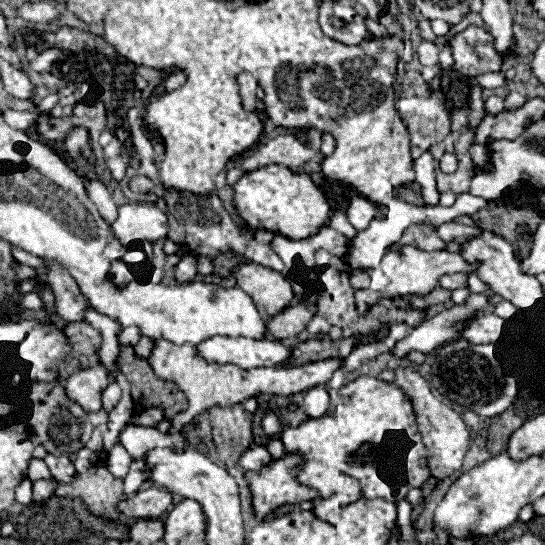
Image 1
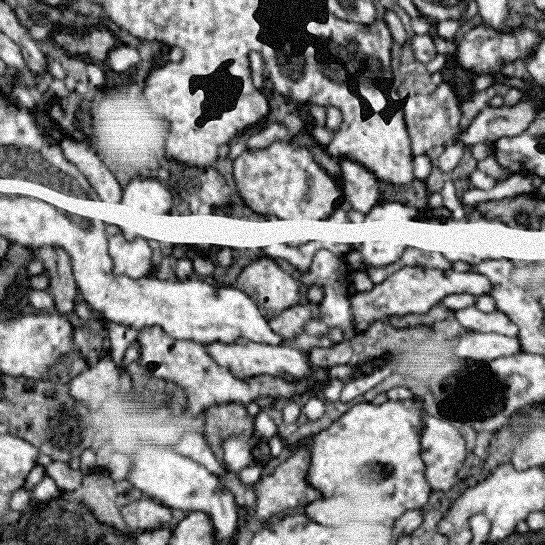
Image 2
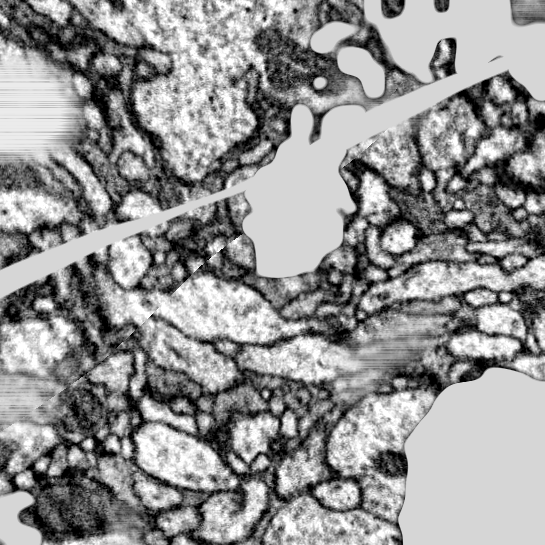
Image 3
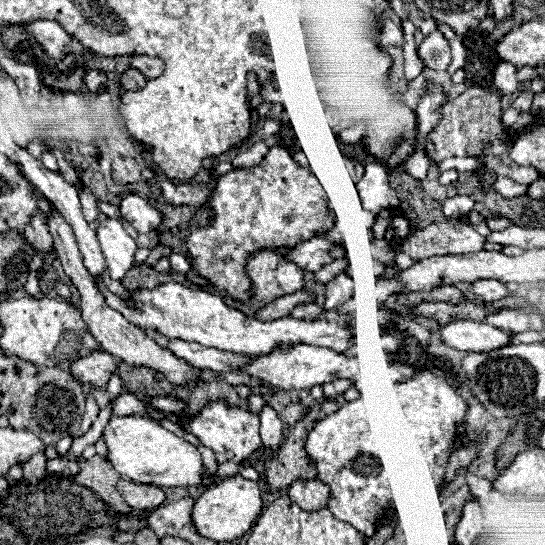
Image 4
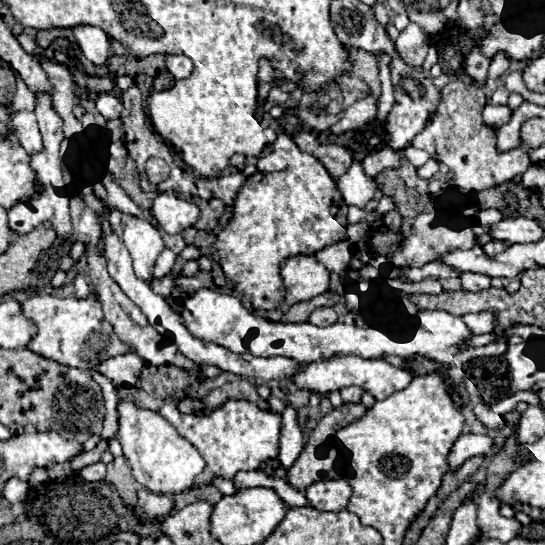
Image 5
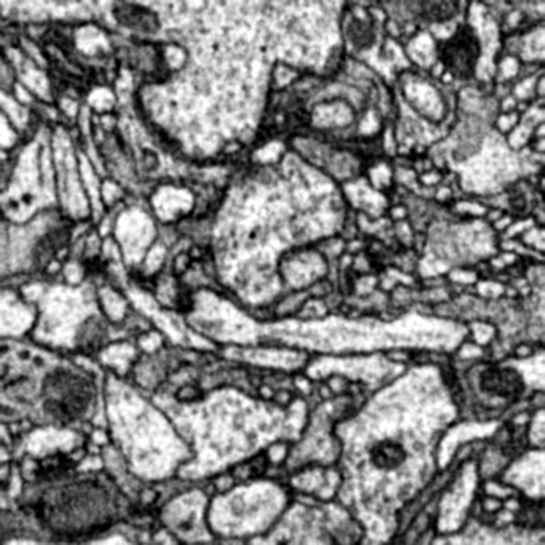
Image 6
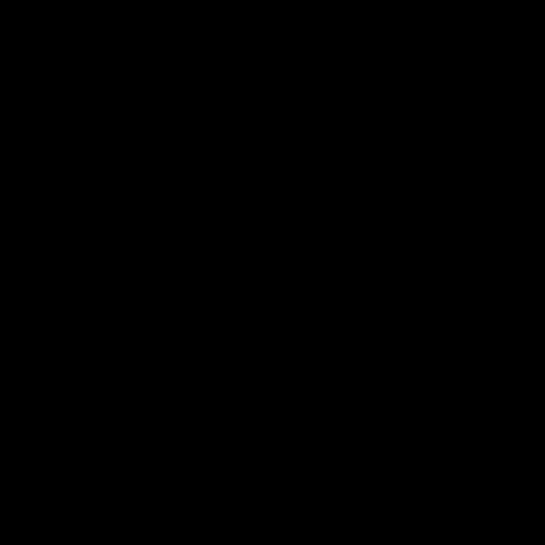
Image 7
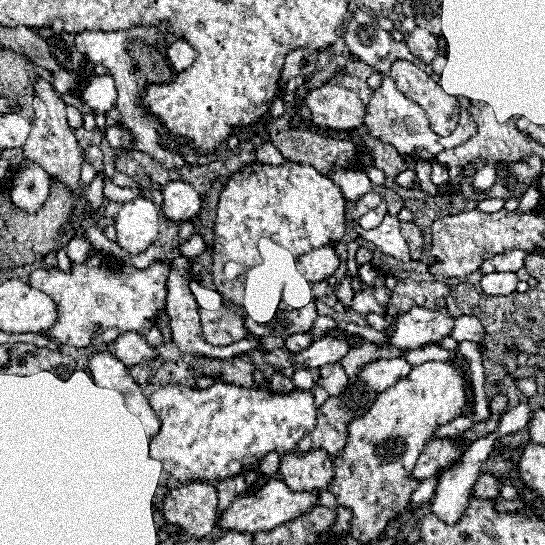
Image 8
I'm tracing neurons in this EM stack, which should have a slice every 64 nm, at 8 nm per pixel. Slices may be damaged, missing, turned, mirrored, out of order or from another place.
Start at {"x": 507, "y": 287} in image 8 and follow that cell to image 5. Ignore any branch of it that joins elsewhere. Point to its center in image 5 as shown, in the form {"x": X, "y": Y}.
{"x": 471, "y": 282}

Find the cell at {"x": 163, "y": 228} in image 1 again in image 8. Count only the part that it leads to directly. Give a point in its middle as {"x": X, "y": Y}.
{"x": 181, "y": 202}

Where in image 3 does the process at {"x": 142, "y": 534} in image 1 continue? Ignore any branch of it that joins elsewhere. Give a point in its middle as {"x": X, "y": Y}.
{"x": 183, "y": 520}

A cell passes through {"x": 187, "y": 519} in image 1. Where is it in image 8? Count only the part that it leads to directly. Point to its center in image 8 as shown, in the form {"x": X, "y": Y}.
{"x": 275, "y": 504}

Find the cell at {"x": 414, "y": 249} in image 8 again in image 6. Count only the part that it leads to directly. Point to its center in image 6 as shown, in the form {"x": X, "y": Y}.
{"x": 404, "y": 232}

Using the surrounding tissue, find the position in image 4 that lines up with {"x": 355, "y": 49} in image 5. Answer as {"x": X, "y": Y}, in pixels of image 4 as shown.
{"x": 379, "y": 52}

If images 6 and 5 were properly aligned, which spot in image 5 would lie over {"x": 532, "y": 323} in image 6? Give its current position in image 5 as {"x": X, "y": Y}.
{"x": 524, "y": 314}

